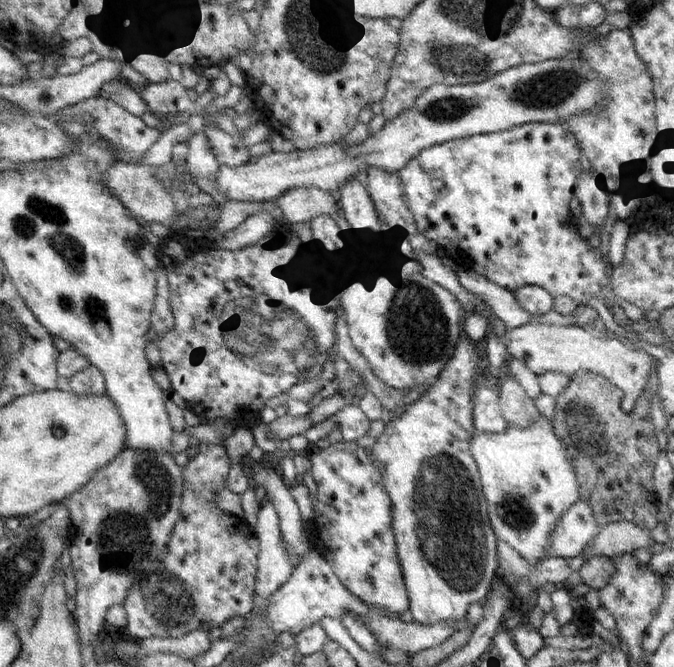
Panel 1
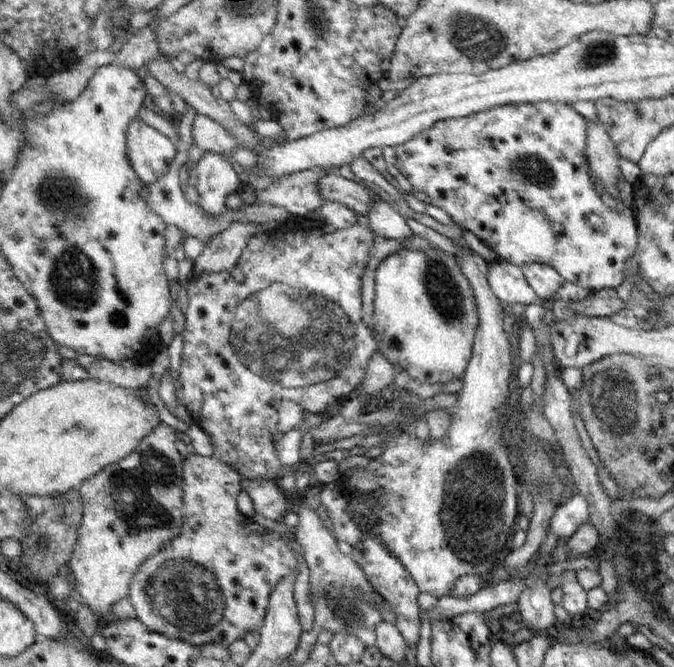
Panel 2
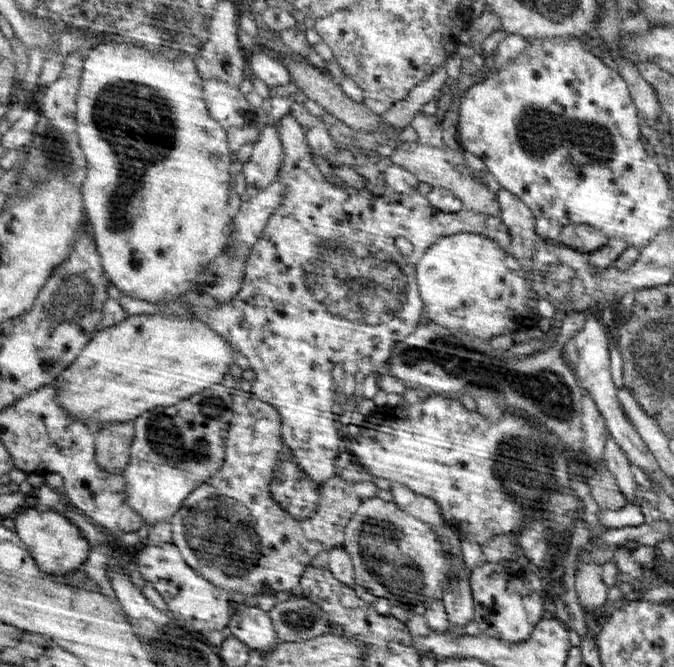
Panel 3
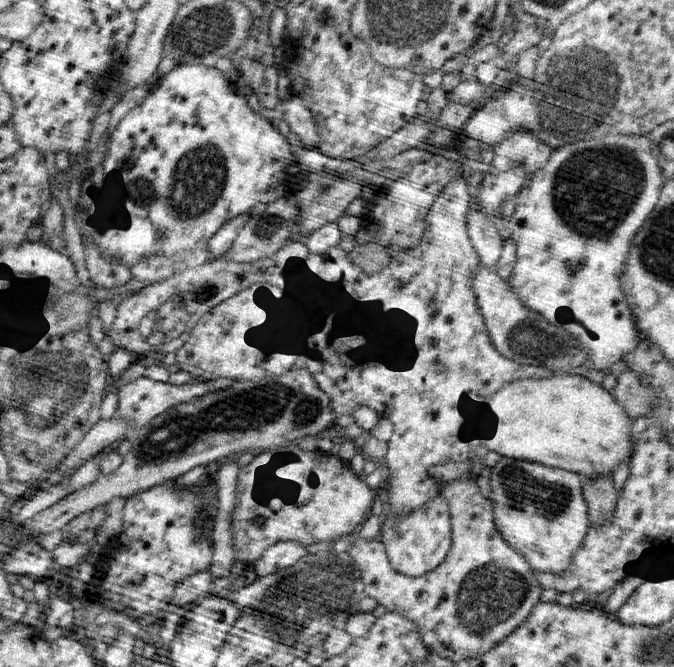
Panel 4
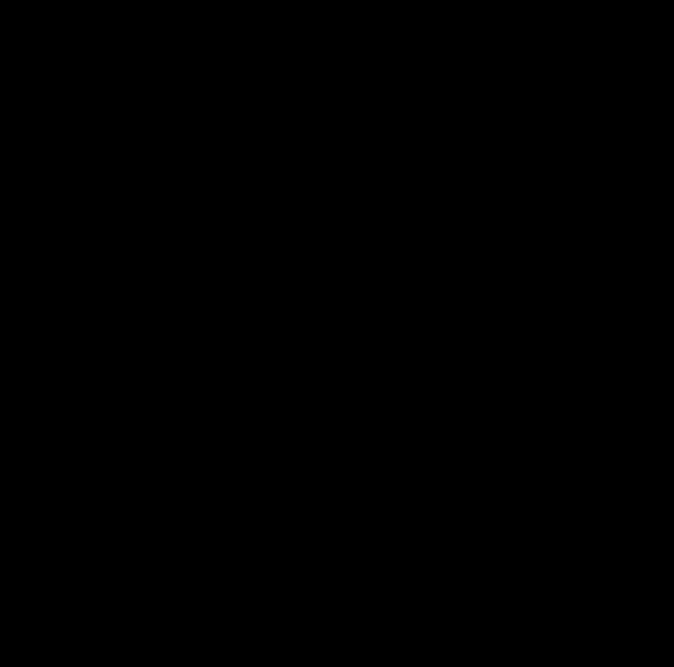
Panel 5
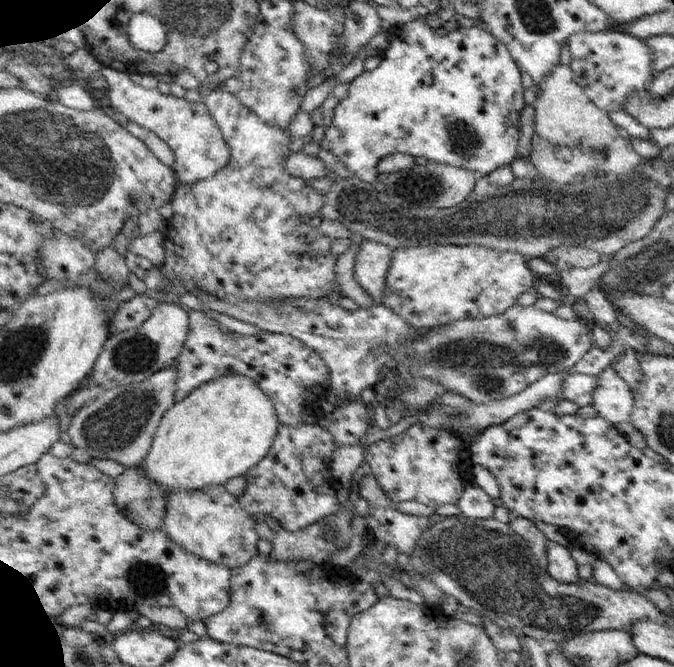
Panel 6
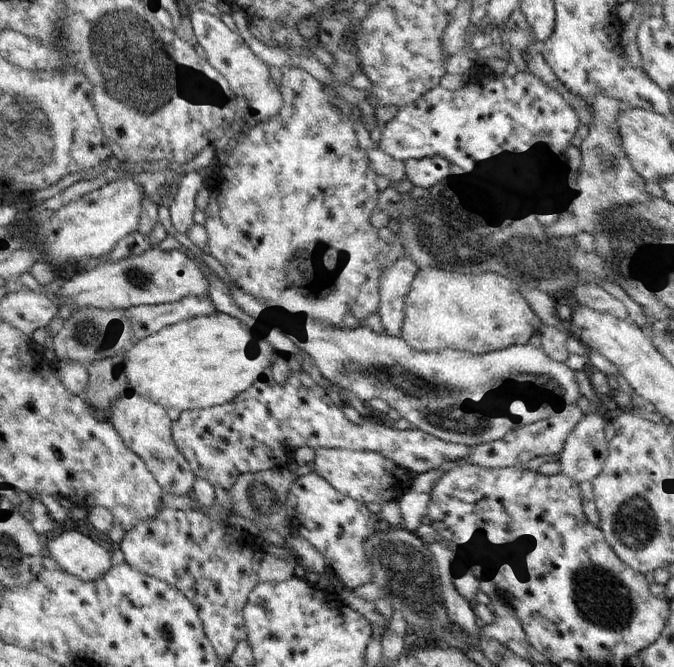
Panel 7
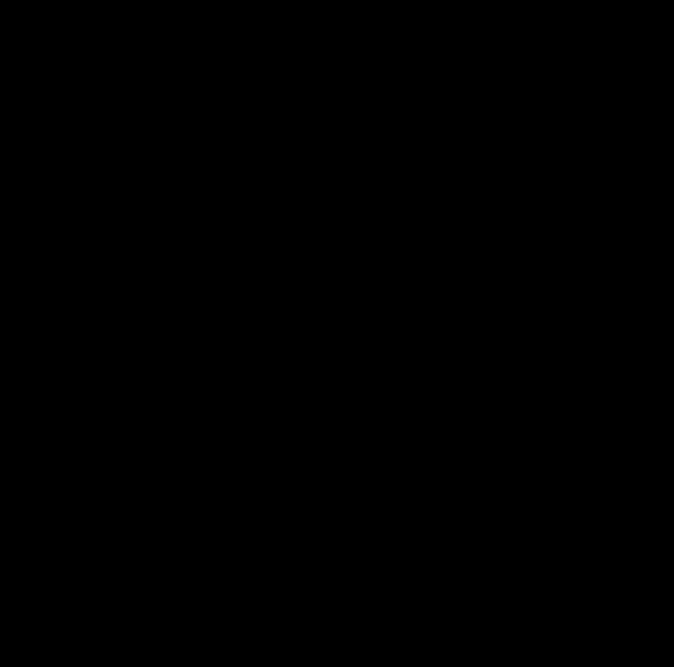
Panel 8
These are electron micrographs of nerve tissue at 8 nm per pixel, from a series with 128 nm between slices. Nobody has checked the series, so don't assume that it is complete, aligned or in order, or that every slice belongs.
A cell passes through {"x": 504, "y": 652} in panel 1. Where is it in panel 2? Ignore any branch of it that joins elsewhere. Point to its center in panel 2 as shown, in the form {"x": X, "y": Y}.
{"x": 529, "y": 654}

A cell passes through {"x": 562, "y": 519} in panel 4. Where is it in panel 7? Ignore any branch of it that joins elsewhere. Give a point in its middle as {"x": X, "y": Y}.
{"x": 145, "y": 427}

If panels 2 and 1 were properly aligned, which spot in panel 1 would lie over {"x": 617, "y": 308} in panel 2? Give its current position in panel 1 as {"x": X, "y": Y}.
{"x": 599, "y": 325}

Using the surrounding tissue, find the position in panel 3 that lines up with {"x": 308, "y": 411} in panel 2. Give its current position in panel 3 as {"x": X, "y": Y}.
{"x": 361, "y": 349}

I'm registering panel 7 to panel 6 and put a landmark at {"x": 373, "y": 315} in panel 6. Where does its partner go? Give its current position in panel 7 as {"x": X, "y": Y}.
{"x": 373, "y": 322}

